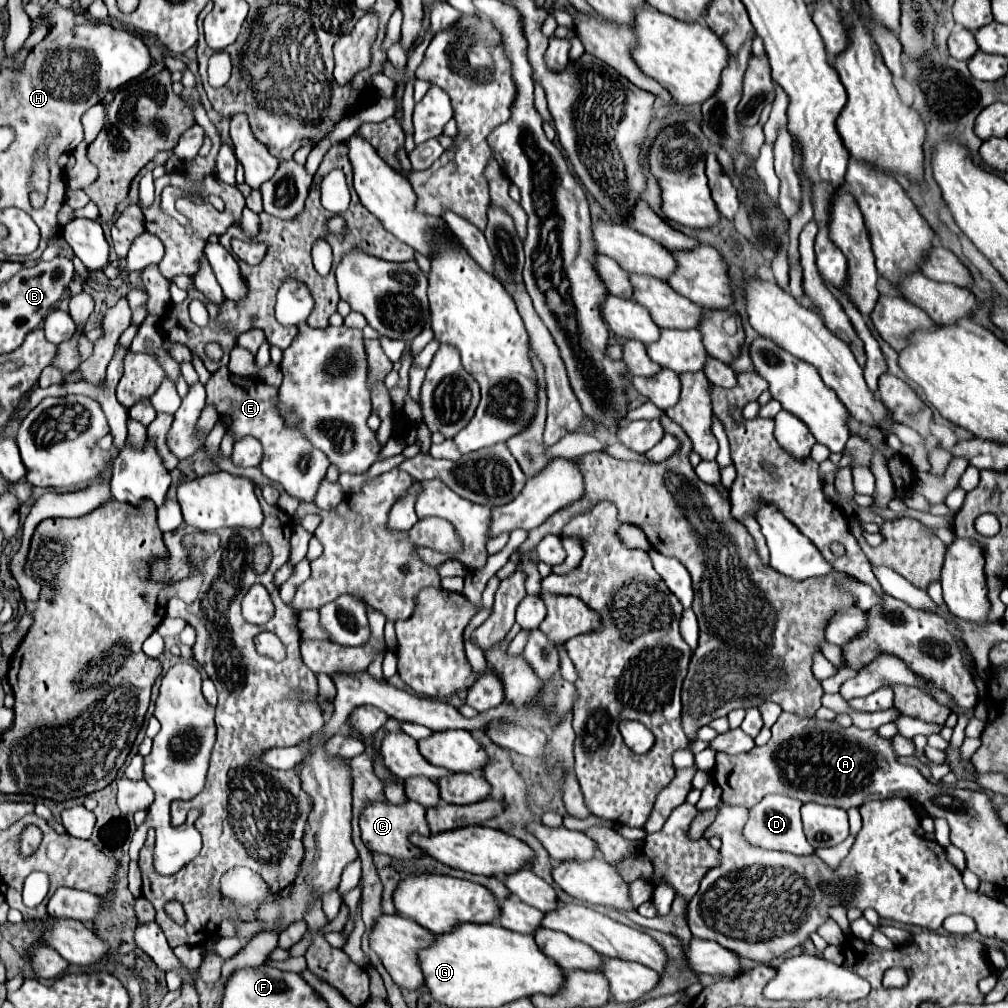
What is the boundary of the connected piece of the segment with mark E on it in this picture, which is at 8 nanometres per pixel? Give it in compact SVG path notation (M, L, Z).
M222 367L216 373L212 373L212 379L206 385L206 395L206 401L216 405L226 429L234 433L234 439L252 435L262 443L264 455L260 471L268 479L280 483L286 489L286 493L298 499L300 503L314 503L318 483L322 483L328 469L328 459L322 451L314 449L302 433L284 427L284 421L274 405L278 391L266 383L257 383L253 378L230 374L226 367Z

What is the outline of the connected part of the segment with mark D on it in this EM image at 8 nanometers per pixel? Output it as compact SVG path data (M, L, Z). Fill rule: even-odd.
M768 795L758 805L750 809L750 819L744 825L744 839L762 849L776 849L776 851L788 851L794 855L812 855L814 847L806 841L806 835L802 831L802 819L800 819L800 807L802 803L798 799L790 799L786 795Z

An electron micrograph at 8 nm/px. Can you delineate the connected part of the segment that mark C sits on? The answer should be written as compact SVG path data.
M370 801L366 803L362 815L360 815L360 829L362 829L362 841L370 851L376 853L386 853L394 859L412 859L412 857L420 857L422 851L418 847L414 847L408 841L410 833L420 833L420 835L430 835L428 823L426 823L426 809L414 801L406 801L402 805L392 805L386 801Z

